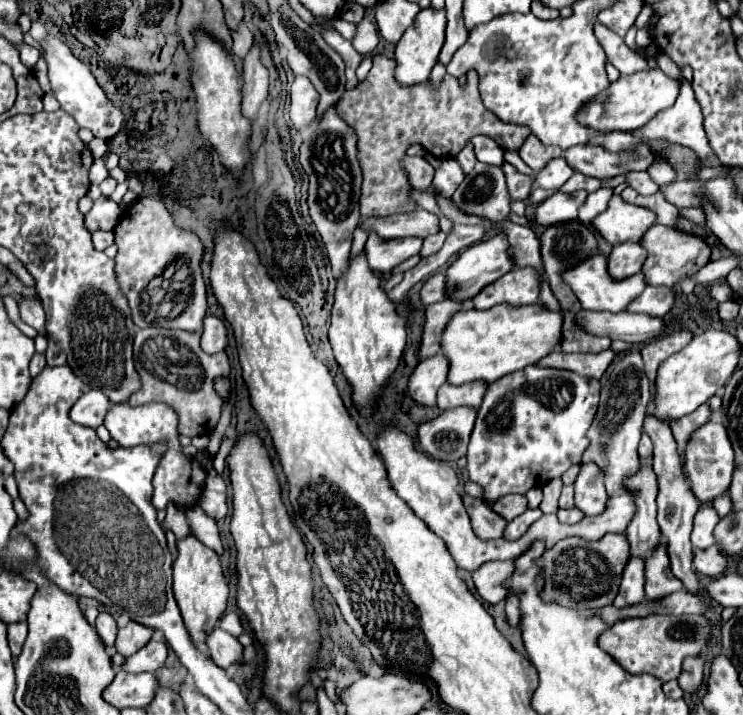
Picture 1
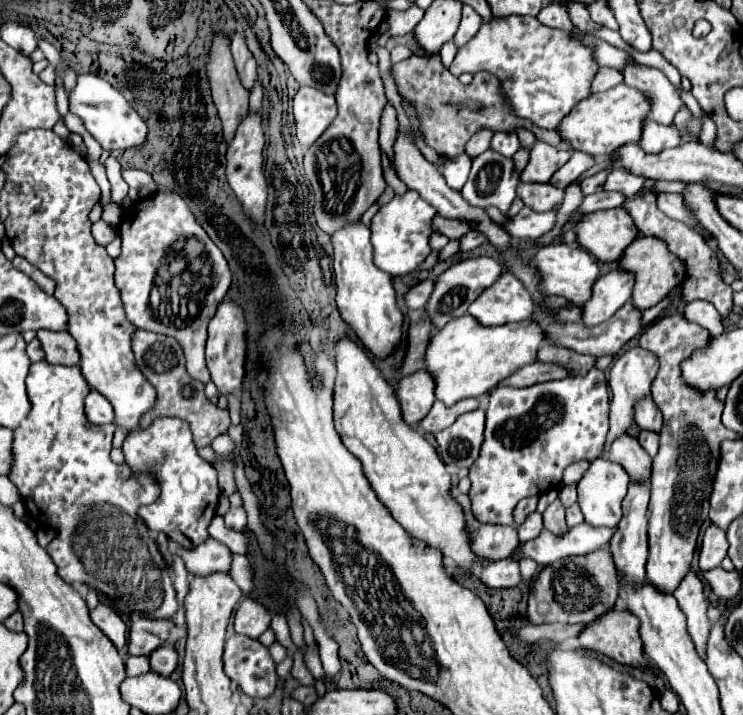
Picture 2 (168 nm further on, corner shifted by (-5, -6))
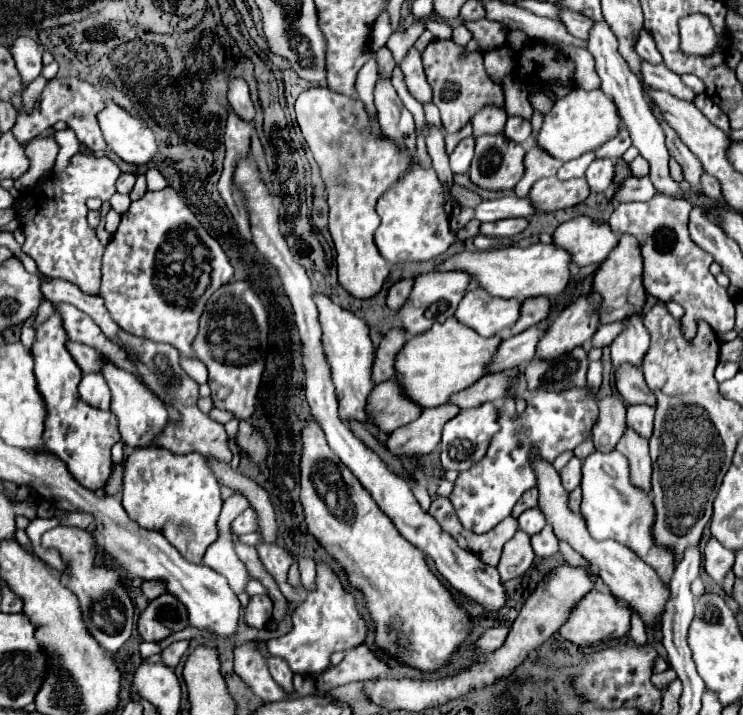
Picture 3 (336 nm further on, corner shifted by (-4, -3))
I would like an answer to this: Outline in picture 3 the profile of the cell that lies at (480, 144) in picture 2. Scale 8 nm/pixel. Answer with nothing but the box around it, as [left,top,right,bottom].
[472,108,508,136]

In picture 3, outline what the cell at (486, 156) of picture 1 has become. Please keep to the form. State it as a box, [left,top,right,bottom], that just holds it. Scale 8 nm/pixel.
[504,118,530,144]

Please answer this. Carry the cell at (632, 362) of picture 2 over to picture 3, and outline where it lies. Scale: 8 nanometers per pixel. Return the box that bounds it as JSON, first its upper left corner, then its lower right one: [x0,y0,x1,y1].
[610,314,650,370]

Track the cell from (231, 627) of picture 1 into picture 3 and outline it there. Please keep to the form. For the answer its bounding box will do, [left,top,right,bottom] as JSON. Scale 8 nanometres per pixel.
[244,596,272,628]

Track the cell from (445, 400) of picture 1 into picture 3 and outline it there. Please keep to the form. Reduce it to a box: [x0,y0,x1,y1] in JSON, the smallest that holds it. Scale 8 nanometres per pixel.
[388,404,460,456]

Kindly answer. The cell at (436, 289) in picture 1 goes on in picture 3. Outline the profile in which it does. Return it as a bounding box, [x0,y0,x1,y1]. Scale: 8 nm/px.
[386,280,414,312]

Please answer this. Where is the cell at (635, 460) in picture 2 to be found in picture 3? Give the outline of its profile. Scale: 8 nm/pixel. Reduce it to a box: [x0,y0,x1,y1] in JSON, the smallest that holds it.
[594,398,626,452]

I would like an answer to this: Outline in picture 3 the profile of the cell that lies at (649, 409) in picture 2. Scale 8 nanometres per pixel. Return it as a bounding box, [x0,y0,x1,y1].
[616,364,656,406]

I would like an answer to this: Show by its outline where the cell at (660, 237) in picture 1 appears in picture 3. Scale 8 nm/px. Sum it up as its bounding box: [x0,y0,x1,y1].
[592,234,648,322]

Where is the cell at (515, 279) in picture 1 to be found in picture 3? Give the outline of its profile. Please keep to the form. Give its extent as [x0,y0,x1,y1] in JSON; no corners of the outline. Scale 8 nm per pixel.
[454,284,520,338]

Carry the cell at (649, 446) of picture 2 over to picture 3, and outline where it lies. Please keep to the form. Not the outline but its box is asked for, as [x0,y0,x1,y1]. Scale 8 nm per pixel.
[626,404,654,440]

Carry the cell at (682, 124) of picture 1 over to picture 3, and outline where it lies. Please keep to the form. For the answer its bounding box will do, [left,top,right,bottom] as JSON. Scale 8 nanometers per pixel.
[588,20,680,196]

